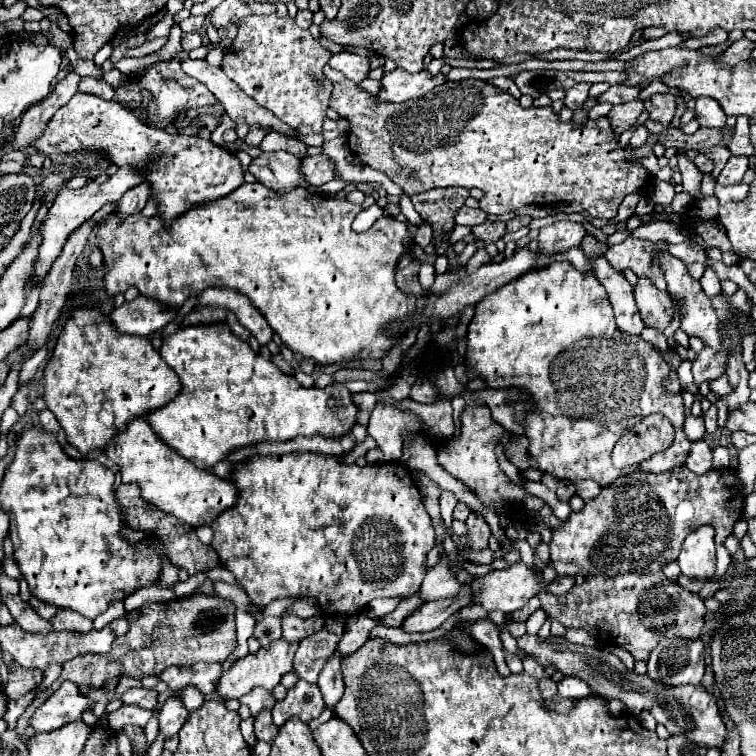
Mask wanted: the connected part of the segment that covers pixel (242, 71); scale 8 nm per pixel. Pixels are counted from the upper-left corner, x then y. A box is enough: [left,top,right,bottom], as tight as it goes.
[220,14,332,136]

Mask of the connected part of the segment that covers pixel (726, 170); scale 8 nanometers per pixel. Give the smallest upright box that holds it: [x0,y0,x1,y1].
[718,156,748,184]

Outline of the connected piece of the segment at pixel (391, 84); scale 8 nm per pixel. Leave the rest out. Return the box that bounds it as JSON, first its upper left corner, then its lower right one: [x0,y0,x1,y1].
[374,68,444,102]

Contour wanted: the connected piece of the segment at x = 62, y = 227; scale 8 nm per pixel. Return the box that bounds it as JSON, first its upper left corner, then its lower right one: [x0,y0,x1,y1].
[34,168,142,282]

